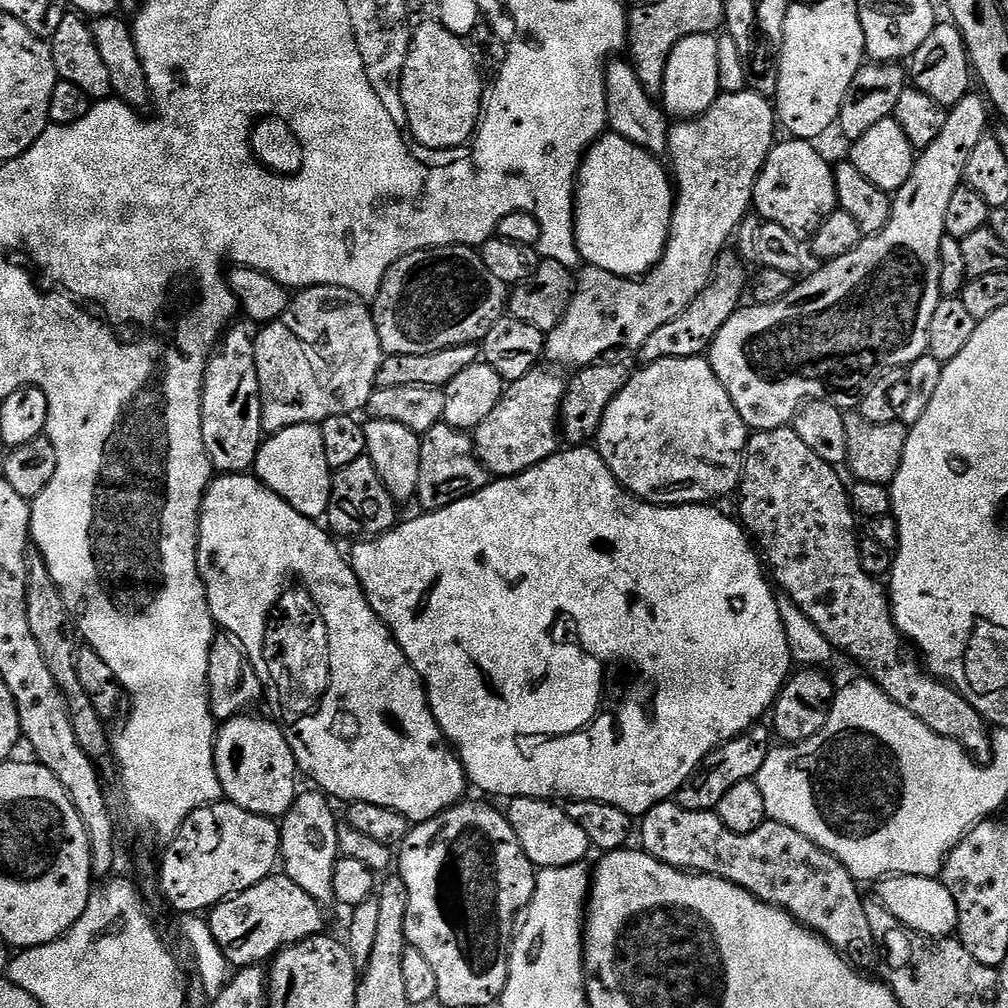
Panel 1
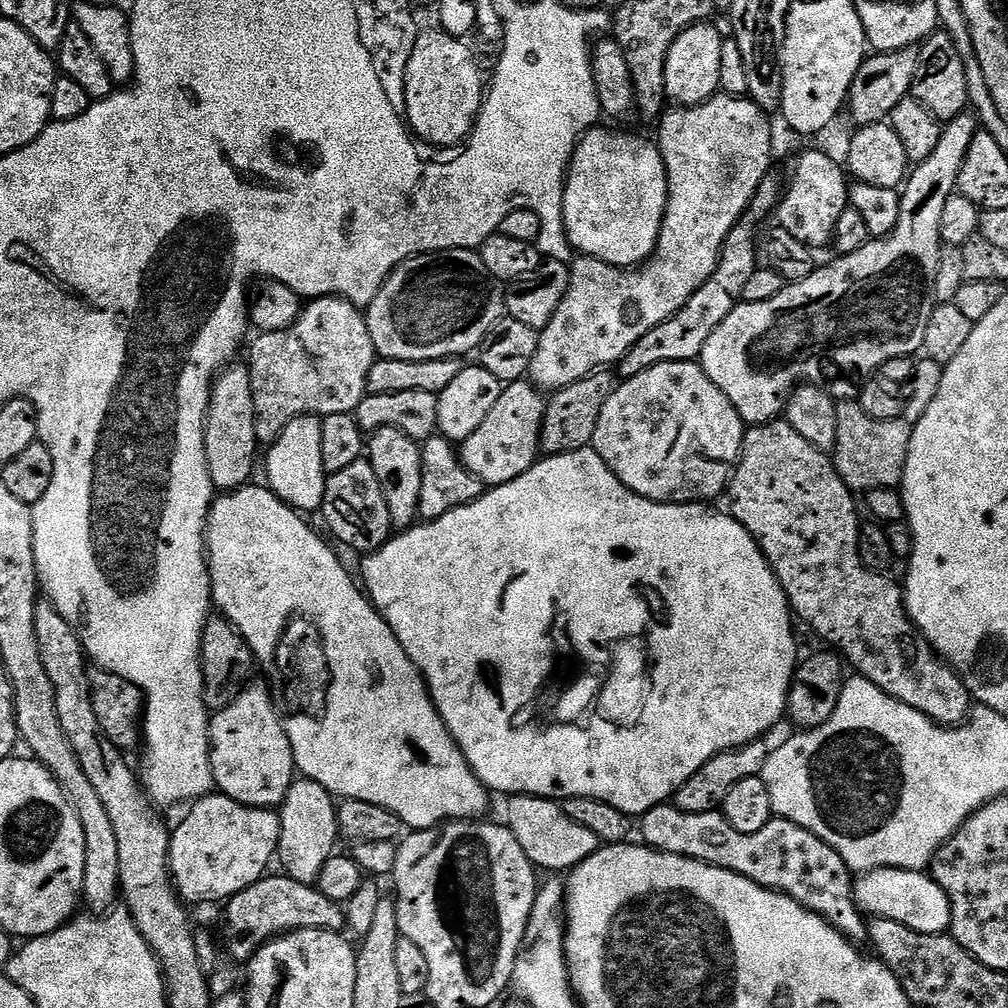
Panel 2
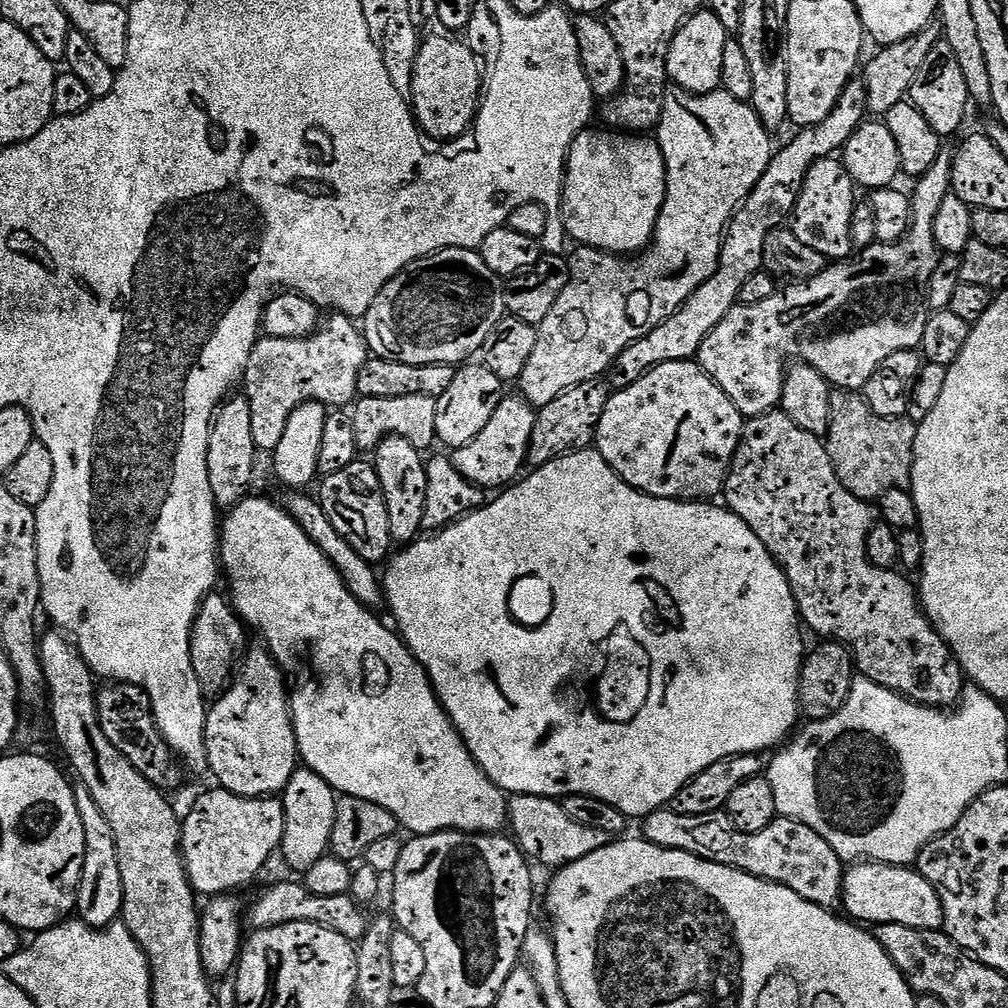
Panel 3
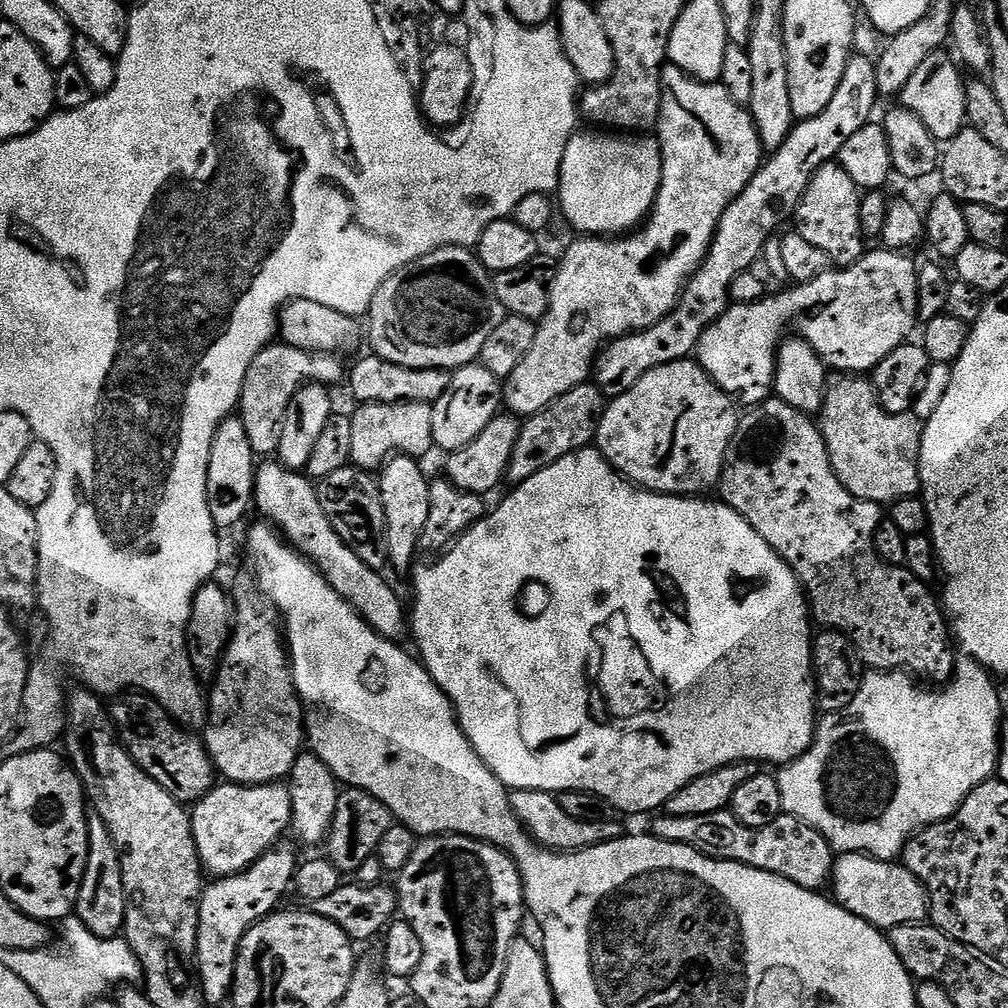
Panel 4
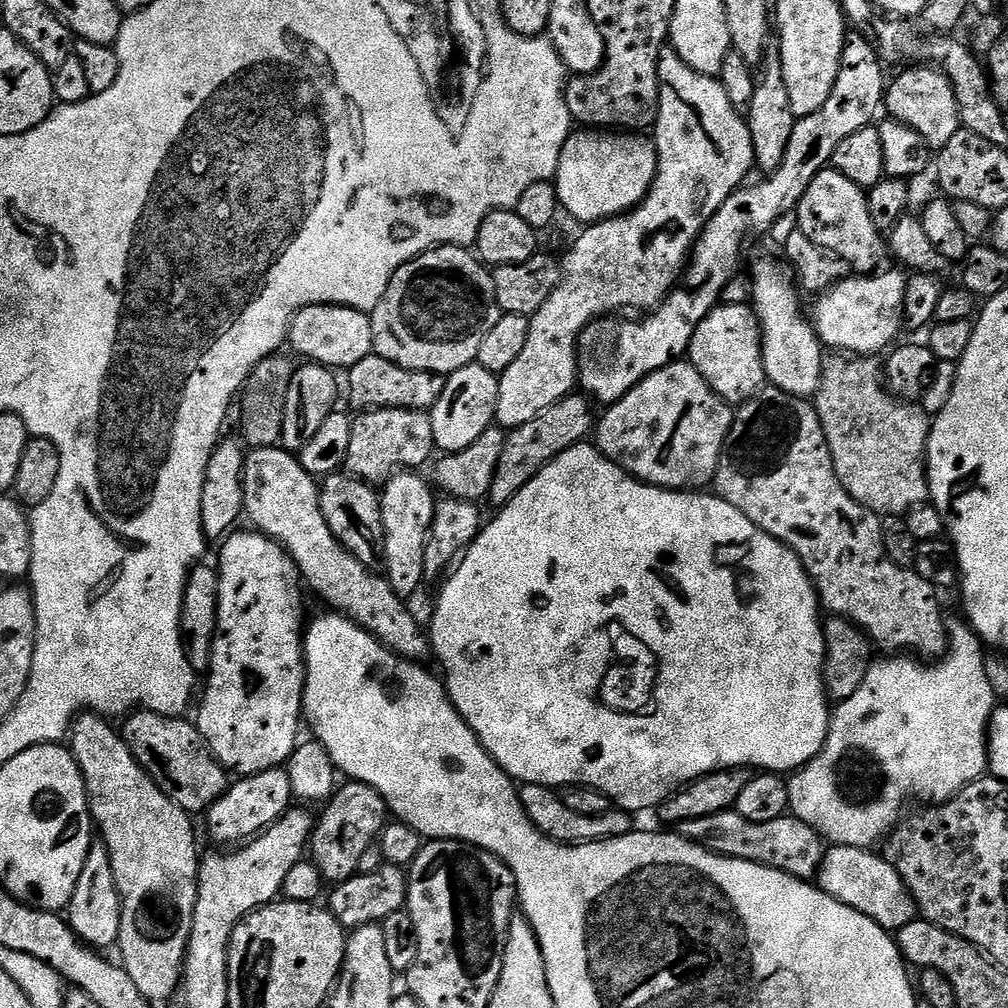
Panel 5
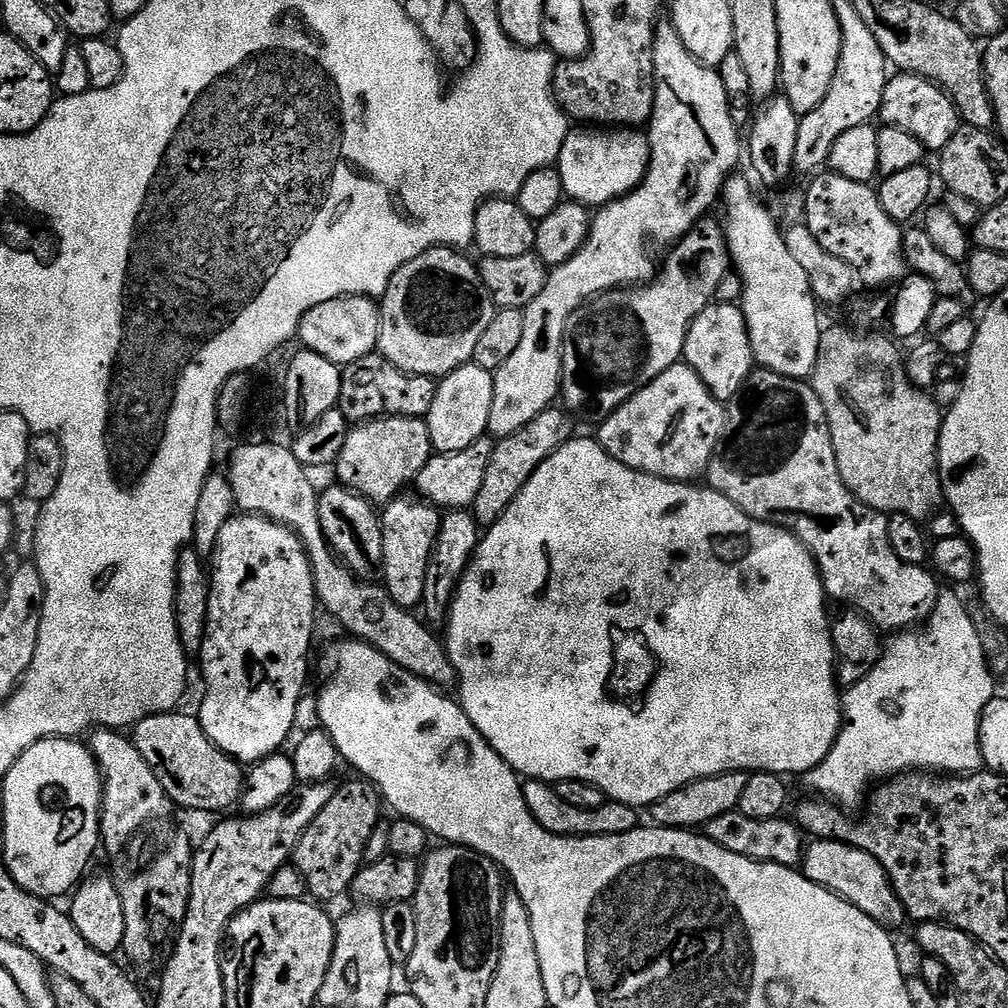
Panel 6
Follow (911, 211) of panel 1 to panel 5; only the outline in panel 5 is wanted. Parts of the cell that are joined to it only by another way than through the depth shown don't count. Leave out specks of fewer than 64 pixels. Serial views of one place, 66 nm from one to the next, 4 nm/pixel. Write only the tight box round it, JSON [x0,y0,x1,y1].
[686,271,908,406]

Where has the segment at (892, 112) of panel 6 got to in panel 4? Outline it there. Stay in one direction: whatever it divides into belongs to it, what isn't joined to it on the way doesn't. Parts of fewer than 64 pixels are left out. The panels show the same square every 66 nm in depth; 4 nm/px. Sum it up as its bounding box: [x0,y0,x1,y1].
[898,50,967,142]

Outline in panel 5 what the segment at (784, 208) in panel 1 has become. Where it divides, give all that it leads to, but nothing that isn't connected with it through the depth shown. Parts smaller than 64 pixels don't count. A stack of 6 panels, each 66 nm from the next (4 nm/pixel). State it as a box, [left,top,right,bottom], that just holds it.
[794,166,886,274]

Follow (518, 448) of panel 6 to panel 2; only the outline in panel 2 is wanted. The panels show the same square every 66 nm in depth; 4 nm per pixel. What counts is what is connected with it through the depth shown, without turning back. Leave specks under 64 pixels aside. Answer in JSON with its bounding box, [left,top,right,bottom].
[540,370,618,456]

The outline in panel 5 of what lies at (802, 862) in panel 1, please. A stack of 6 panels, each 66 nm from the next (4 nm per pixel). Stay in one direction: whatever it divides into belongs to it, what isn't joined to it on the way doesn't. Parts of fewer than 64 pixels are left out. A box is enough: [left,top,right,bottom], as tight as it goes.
[678,810,826,881]

